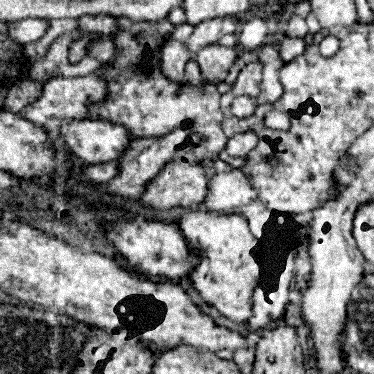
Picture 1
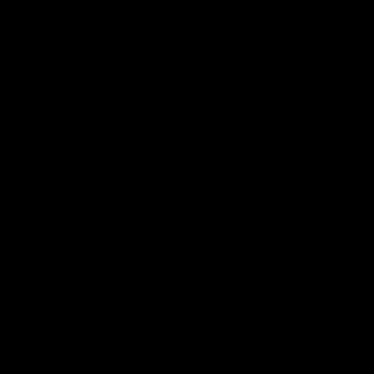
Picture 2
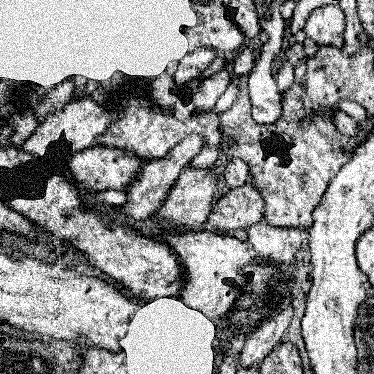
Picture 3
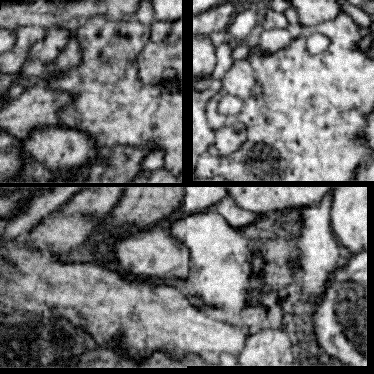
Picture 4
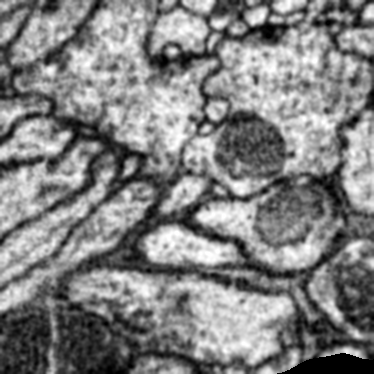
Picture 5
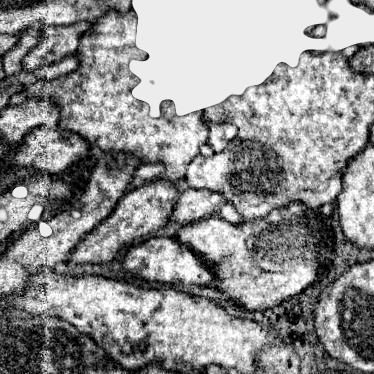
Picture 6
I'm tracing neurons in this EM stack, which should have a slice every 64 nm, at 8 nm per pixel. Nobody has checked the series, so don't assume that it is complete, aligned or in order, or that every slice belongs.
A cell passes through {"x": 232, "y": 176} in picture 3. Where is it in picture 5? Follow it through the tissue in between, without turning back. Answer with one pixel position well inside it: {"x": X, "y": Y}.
{"x": 217, "y": 110}

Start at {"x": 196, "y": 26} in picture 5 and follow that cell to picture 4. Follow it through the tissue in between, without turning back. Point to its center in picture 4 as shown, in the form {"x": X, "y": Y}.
{"x": 199, "y": 54}

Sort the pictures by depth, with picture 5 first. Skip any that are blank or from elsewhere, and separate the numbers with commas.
5, 6, 4, 1, 3

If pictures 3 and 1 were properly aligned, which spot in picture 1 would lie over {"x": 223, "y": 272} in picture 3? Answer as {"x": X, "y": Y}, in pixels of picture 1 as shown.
{"x": 223, "y": 250}

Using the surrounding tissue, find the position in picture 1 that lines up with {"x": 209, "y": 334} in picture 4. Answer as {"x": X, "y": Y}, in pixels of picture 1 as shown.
{"x": 225, "y": 334}

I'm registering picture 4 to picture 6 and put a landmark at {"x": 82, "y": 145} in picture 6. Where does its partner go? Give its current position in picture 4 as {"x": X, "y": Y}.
{"x": 77, "y": 140}

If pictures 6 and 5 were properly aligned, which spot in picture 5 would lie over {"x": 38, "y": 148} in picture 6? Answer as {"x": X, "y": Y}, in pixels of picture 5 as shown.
{"x": 36, "y": 137}

